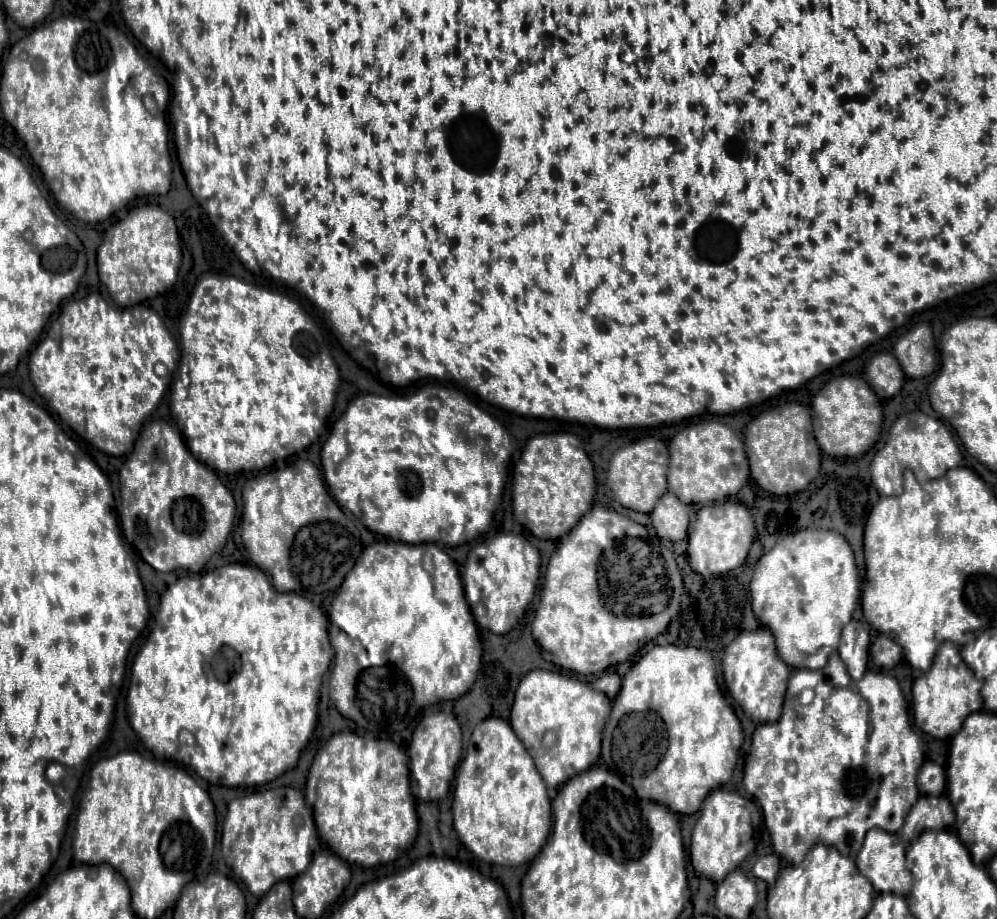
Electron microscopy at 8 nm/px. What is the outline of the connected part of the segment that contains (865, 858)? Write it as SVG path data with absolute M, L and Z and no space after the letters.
M879 828L871 830L867 834L863 848L859 850L855 862L857 862L859 872L865 878L869 878L875 892L891 892L891 894L899 894L899 896L907 896L911 892L913 876L909 876L909 868L905 862L905 842L899 838L899 834L891 834L891 832L879 830Z

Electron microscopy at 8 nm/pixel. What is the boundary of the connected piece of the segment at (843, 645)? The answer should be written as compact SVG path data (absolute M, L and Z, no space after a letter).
M851 620L843 628L837 654L845 662L845 670L853 680L861 680L867 670L870 637L861 622Z

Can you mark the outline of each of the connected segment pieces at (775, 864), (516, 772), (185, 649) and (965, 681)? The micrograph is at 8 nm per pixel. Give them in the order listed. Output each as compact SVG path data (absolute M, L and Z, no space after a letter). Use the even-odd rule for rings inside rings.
M769 854L769 856L763 856L755 862L753 866L753 874L761 880L765 880L769 886L775 884L775 878L777 878L777 872L779 872L779 856L777 854Z
M485 718L473 730L471 742L459 766L453 792L453 826L461 842L481 860L501 866L519 866L531 862L545 844L551 830L551 800L533 758L501 718Z
M230 563L199 576L187 575L179 578L161 596L159 608L154 618L154 627L151 630L151 634L149 634L149 640L145 642L145 646L141 648L141 652L137 654L137 658L133 662L133 668L131 668L131 686L129 686L129 694L127 694L127 706L131 710L129 712L129 722L131 722L133 730L139 734L139 738L143 740L145 748L149 748L157 760L175 760L190 768L191 771L197 772L209 784L226 787L267 784L267 782L275 780L277 776L281 776L285 770L295 768L301 751L306 747L311 734L313 734L313 728L315 728L315 722L317 722L317 704L319 704L321 678L327 672L327 668L331 664L331 658L333 658L333 650L331 650L329 636L327 636L329 620L321 612L321 608L317 608L311 600L307 600L307 598L303 598L299 594L293 594L293 592L281 594L281 592L277 592L273 588L273 584L269 582L267 574L261 572L255 566L244 563ZM227 642L229 642L229 646L233 646L239 652L239 655L236 651L226 646L219 650L219 646L223 646Z
M943 642L937 650L935 662L921 678L913 684L913 716L915 724L935 736L935 738L949 738L961 730L963 720L971 712L981 710L981 694L977 692L977 680L973 680L973 672L963 662L959 646L953 642Z

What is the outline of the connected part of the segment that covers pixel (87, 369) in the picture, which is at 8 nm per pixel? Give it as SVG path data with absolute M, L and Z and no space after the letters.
M95 292L83 300L71 300L65 304L63 312L57 316L57 320L53 320L47 338L33 348L29 358L29 372L35 390L45 398L49 408L59 414L64 424L97 450L111 456L127 456L133 450L145 416L151 414L167 390L167 378L159 376L167 375L167 368L173 372L177 364L177 343L163 320L151 308L141 304L133 308L114 307L101 298L99 292Z

